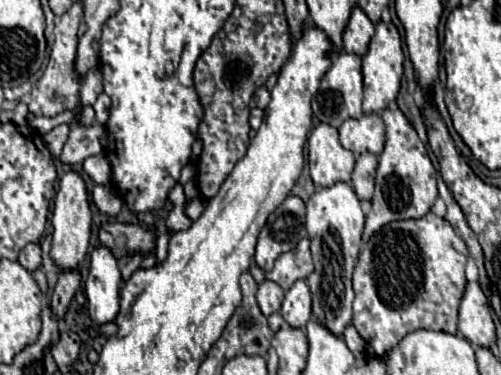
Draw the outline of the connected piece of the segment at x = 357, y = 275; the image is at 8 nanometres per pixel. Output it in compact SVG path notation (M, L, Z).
M432 212L426 214L420 220L398 220L398 222L386 224L382 230L378 230L370 238L370 244L364 246L364 250L360 252L360 260L358 260L356 270L354 270L354 292L356 292L356 298L354 298L354 328L358 330L358 334L364 340L366 356L368 358L384 358L406 334L410 334L414 330L422 330L422 328L424 330L440 330L440 332L448 332L448 334L458 334L458 306L460 306L460 300L462 300L464 288L466 288L466 274L464 274L466 258L468 258L468 248L466 248L464 240L456 234L456 230L444 218L440 218Z

